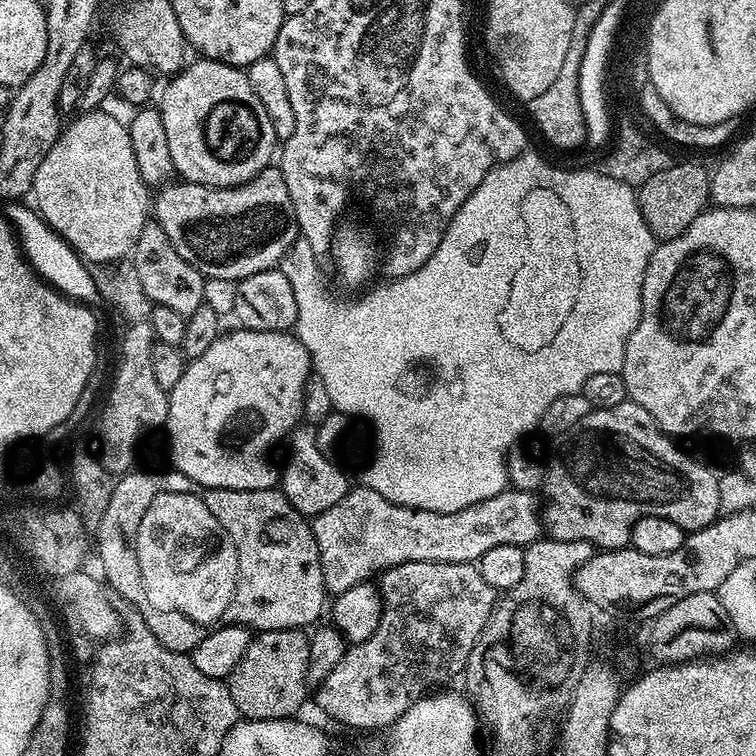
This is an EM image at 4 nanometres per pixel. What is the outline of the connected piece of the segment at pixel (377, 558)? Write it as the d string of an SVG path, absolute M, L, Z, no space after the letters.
M353 487L344 495L342 502L330 506L330 510L322 510L322 514L313 516L310 520L312 533L318 542L320 561L324 567L325 589L332 594L350 590L350 586L371 581L377 574L402 562L433 560L467 564L479 561L480 556L486 554L486 550L494 550L494 546L524 548L542 536L542 504L535 499L537 497L530 492L505 490L494 498L486 498L457 512L431 512L390 502L373 488Z

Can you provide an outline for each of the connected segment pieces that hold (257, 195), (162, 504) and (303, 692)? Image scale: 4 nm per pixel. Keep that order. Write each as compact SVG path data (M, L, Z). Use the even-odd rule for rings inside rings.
M266 167L254 179L232 188L174 183L164 184L155 193L155 223L166 230L174 250L207 279L237 281L277 267L298 238L290 190L286 190L286 178L279 167Z
M156 495L146 514L137 521L133 544L150 606L180 612L205 628L221 621L239 584L237 548L201 495Z
M279 628L278 630L270 630L269 632L256 632L249 639L246 648L246 654L242 654L242 659L238 662L238 666L234 666L234 670L226 678L228 689L230 690L230 698L234 698L234 706L238 706L241 717L245 720L286 720L297 715L296 712L304 704L304 699L309 699L310 685L308 683L308 663L310 662L310 646L308 645L308 636L298 628Z

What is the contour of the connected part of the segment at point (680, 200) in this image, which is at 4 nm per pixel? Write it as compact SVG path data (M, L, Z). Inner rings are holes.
M673 162L669 168L662 170L658 174L654 174L654 178L646 178L646 182L641 184L637 193L636 200L640 203L642 210L642 218L646 218L646 226L651 230L652 235L657 241L673 240L681 236L686 230L686 226L690 226L690 222L694 222L694 218L698 218L698 214L702 214L704 209L710 204L710 172L706 167L700 164L680 164Z

